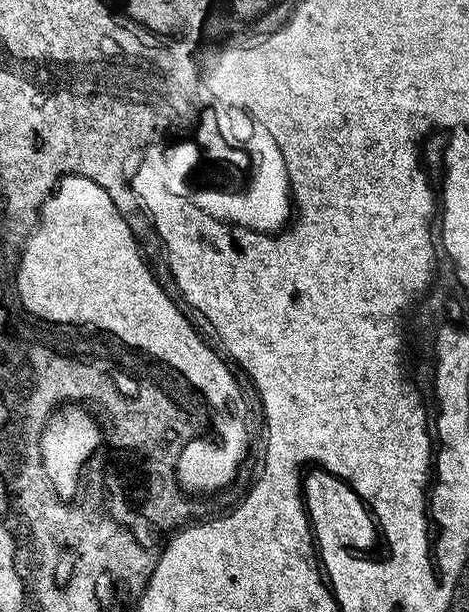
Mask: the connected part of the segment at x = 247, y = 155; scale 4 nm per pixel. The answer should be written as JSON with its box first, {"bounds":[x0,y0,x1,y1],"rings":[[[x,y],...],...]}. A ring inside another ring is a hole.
{"bounds":[195,131,301,237],"rings":[[[225,131],[225,179],[229,181],[229,191],[231,193],[195,193],[197,197],[197,207],[201,207],[201,211],[197,216],[206,218],[206,222],[213,227],[223,228],[244,228],[247,231],[263,233],[266,236],[275,237],[284,233],[288,226],[295,222],[301,208],[295,197],[295,187],[290,180],[289,167],[286,165],[287,154],[283,153],[282,145],[279,145],[270,134],[267,133],[247,133],[241,131],[241,145],[235,145],[229,139],[231,131]]]}

